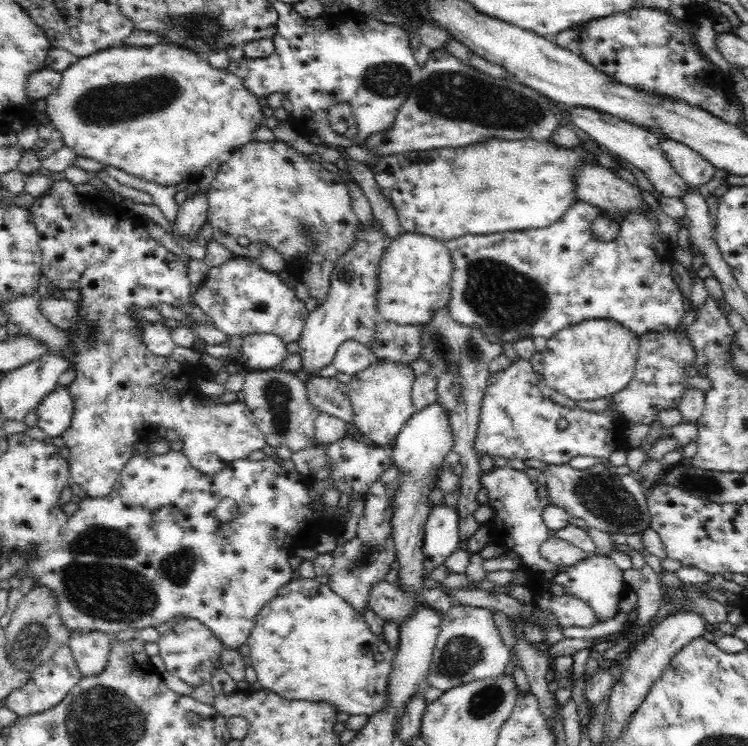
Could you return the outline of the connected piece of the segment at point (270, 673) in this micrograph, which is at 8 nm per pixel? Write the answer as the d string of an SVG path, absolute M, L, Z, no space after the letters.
M314 578L292 579L279 588L276 596L262 607L248 636L253 667L264 689L286 700L327 702L338 714L356 716L378 712L386 700L388 674L392 672L395 649L382 635L370 631L363 613L348 604L328 583Z

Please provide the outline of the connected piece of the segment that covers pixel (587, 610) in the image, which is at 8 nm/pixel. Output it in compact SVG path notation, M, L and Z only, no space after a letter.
M566 594L560 599L556 607L555 616L563 628L592 628L600 624L594 609L576 595Z

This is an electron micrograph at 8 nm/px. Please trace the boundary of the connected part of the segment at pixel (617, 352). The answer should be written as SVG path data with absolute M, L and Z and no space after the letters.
M590 319L576 324L569 324L555 332L546 343L546 348L541 352L544 361L543 373L546 384L567 396L573 401L609 399L616 392L626 388L635 371L636 359L639 353L637 334L624 327L620 322L612 319Z

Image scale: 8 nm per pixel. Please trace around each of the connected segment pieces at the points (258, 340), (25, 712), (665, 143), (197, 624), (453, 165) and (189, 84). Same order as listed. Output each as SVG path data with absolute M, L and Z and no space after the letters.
M274 333L248 335L242 343L242 357L248 370L279 368L289 353L287 344Z
M68 646L57 648L50 660L47 660L40 667L36 667L30 674L32 675L31 681L24 683L20 688L14 689L4 699L4 707L18 717L40 714L40 712L54 708L68 696L70 690L81 679L80 671L78 671L76 663L74 663Z
M672 139L660 140L668 162L692 189L699 189L714 178L717 168L699 152Z
M183 617L177 620L170 632L160 634L155 642L158 644L158 654L162 658L165 671L188 684L190 688L211 684L214 674L223 670L220 654L226 646L198 619Z
M580 139L574 146L561 147L548 140L486 140L486 142L476 142L476 144L468 144L464 148L435 148L427 151L404 152L402 154L384 156L371 166L374 178L377 180L380 190L384 196L388 196L393 201L396 208L397 218L404 232L420 233L428 235L438 241L445 241L458 238L459 236L470 235L488 235L495 232L514 232L524 230L536 230L538 228L548 228L552 224L556 224L562 216L568 212L568 208L572 208L572 204L576 204L579 200L577 196L576 172L584 166L600 165L602 168L608 168L610 172L620 172L622 164L618 161L619 156L611 150L604 148L602 145L594 145L592 139Z
M159 43L154 44L154 46L122 46L117 44L115 47L111 46L90 56L78 58L75 63L62 71L60 88L47 96L45 100L47 105L45 113L50 118L50 122L62 132L65 146L74 150L78 156L92 158L92 160L102 162L110 168L122 170L130 176L137 176L147 180L147 182L154 182L161 186L173 186L184 180L193 182L199 179L204 168L211 162L223 161L232 152L240 150L244 144L253 142L254 132L262 126L262 122L266 119L262 107L258 103L259 97L246 87L244 79L234 75L226 68L212 67L207 60L200 57L196 52L192 52L188 48L181 48L176 44Z

